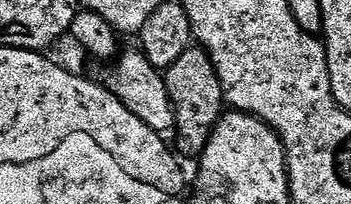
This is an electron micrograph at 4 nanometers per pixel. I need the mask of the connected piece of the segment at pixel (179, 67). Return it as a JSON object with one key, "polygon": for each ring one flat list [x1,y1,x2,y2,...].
{"polygon":[[192,47,166,70,164,79,175,109,176,152,182,158,198,158,202,156,216,124,219,123,225,111,223,86,216,72,215,63,204,48]]}

